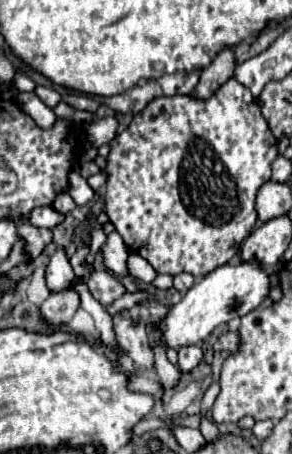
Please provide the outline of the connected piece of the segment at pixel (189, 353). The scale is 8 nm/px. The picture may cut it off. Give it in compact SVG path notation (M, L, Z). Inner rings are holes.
M181 346L177 352L179 352L179 370L181 372L193 370L203 360L203 352L199 346Z

